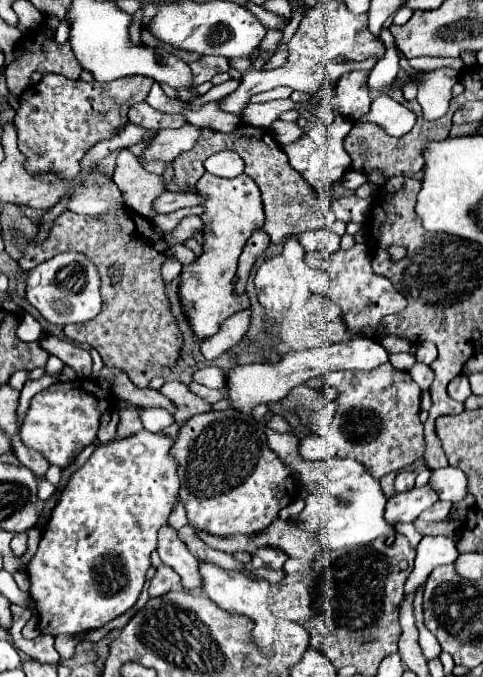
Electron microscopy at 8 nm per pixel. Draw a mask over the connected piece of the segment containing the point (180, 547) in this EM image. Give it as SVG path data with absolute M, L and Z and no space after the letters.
M163 525L159 529L159 545L157 553L165 565L181 575L181 583L185 591L193 591L201 587L201 577L197 573L197 559L189 553L187 545L179 539L177 531L171 525Z

